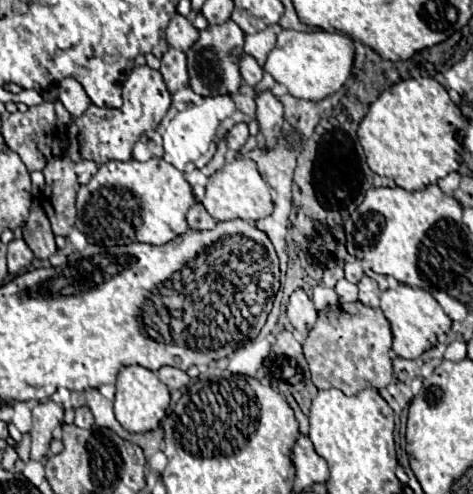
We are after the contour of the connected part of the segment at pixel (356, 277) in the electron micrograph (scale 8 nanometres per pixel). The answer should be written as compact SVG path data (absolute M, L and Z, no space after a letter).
M359 260L345 264L345 278L351 280L353 284L357 284L363 278L363 266L361 266Z

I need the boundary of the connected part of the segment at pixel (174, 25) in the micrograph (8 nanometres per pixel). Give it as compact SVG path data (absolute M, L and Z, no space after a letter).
M175 14L171 18L171 22L167 26L167 42L169 42L169 46L187 52L197 38L199 38L199 32L193 28L193 24L187 18L183 18L181 14Z

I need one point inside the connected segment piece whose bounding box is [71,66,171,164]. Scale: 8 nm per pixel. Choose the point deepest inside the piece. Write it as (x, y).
(145, 99)

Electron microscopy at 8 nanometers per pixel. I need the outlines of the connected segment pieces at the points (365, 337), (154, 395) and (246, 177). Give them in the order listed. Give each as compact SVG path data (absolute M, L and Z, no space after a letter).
M359 300L335 308L327 308L327 312L319 312L315 326L309 330L303 342L303 354L309 362L311 380L317 388L333 386L343 394L351 396L365 388L381 390L389 386L393 378L391 366L391 328L389 320L377 308L367 308Z
M125 366L117 376L115 392L115 418L129 432L149 432L159 426L169 408L169 390L167 386L143 366Z
M237 158L233 162L227 162L221 170L217 170L213 176L209 176L207 192L203 198L203 206L215 220L259 220L273 212L271 202L271 188L261 178L257 166L249 158Z

